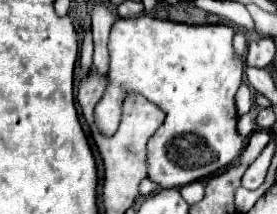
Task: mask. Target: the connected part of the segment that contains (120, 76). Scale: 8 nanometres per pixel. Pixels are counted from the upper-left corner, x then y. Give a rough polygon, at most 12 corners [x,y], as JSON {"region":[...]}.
{"region":[[152,16],[110,30],[108,88],[166,110],[148,178],[182,188],[246,138],[244,60],[226,24]]}

